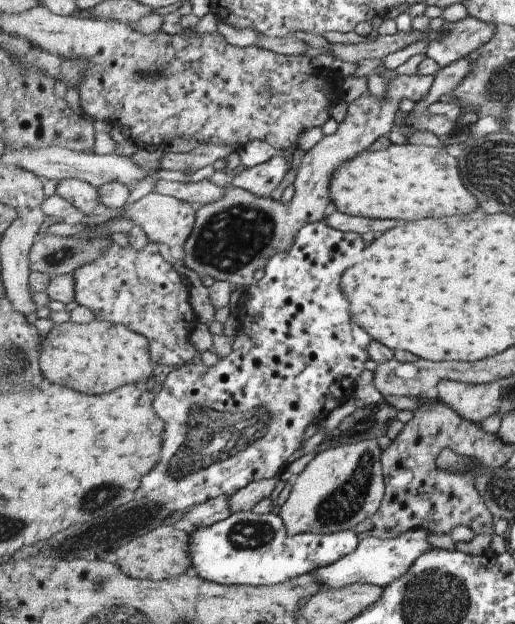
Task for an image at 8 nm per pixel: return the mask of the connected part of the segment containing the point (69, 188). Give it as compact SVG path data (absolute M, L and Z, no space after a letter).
M71 178L59 182L56 193L73 202L87 215L95 213L102 203L99 189L83 179Z

